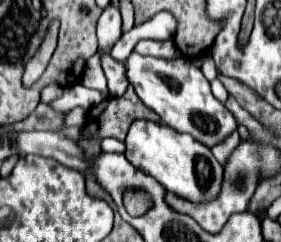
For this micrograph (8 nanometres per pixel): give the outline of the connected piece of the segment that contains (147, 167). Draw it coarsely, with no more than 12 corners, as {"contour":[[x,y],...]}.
{"contour":[[133,121],[125,157],[189,201],[219,193],[223,167],[195,137]]}

